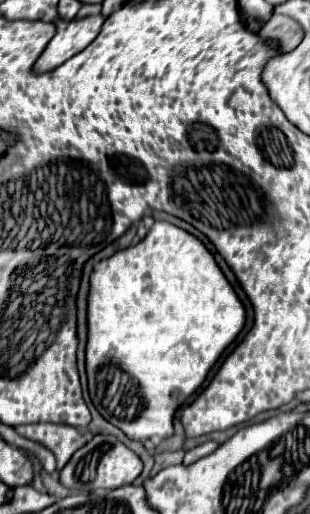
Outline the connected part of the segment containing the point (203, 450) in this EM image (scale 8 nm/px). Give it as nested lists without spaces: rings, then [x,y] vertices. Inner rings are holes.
[[[206,441],[206,443],[202,443],[202,445],[194,447],[194,449],[190,449],[190,451],[186,453],[186,457],[184,457],[184,463],[186,463],[186,465],[192,465],[194,461],[198,461],[198,459],[210,455],[214,449],[218,449],[218,443],[216,443],[216,441]]]

